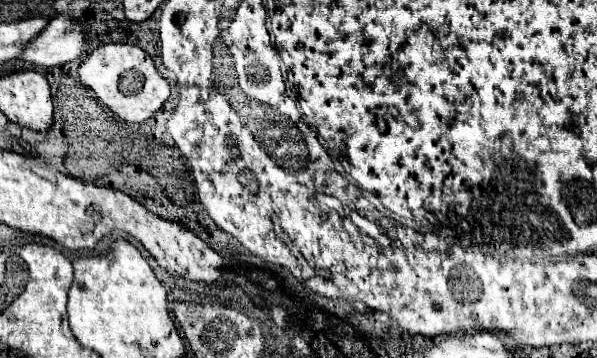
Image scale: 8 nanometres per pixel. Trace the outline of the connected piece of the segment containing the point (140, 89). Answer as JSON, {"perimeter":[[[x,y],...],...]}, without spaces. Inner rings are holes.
{"perimeter":[[[108,43],[86,55],[78,65],[78,79],[84,87],[92,89],[112,113],[126,123],[142,123],[162,109],[170,95],[166,79],[156,71],[154,61],[136,45]]]}

